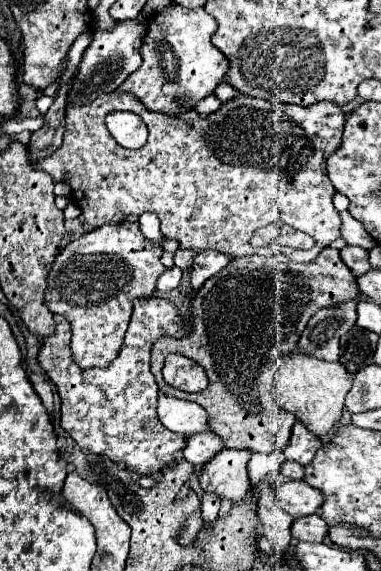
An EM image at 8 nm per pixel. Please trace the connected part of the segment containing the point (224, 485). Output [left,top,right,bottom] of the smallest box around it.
[198,448,250,502]

